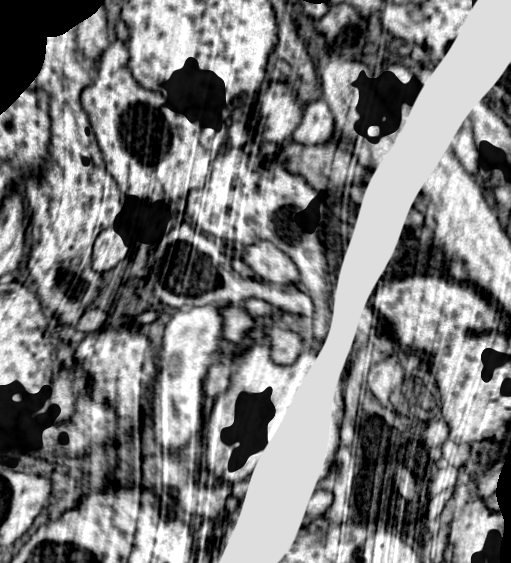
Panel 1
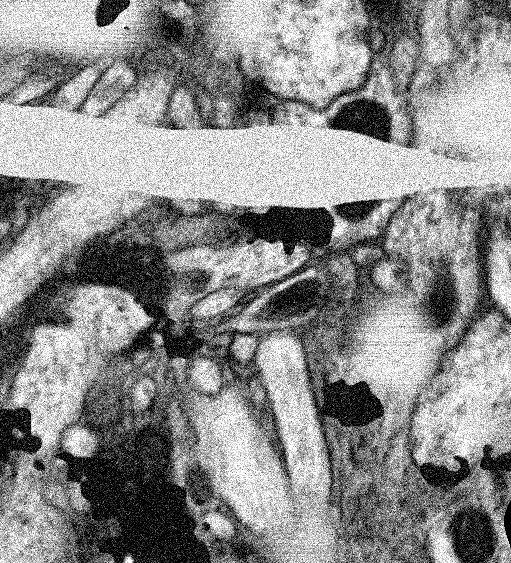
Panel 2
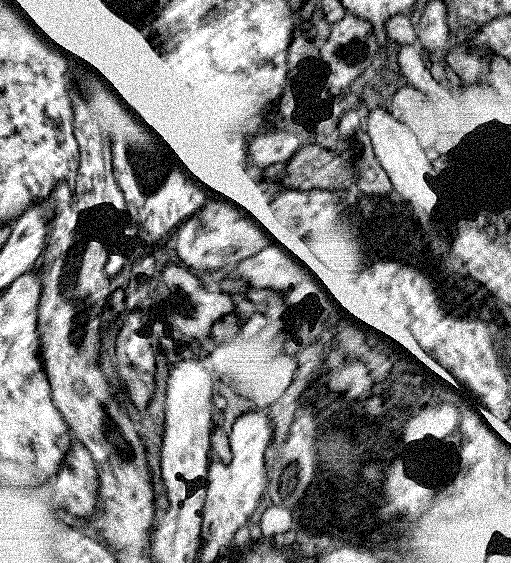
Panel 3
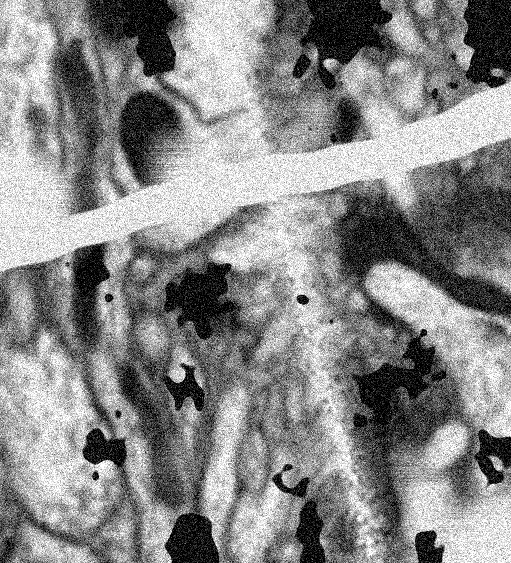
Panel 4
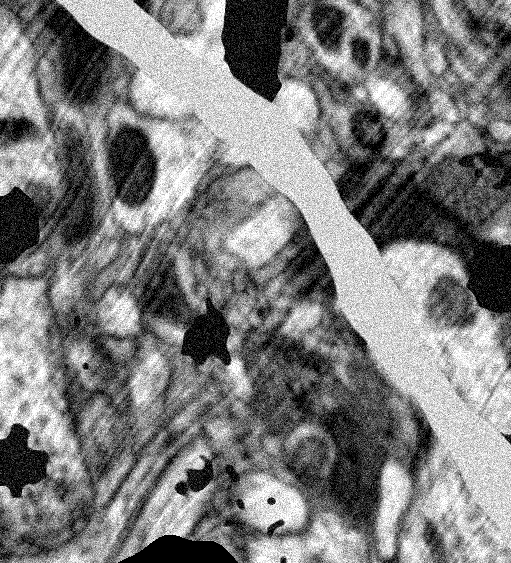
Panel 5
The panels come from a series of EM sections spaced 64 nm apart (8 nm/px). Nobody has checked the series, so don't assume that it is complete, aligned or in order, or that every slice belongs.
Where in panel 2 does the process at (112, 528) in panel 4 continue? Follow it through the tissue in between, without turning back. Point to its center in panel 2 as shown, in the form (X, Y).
(397, 461)

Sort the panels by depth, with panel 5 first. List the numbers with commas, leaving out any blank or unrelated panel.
5, 4, 3, 2, 1

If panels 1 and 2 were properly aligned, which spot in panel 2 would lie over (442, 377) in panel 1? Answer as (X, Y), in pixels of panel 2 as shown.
(87, 375)

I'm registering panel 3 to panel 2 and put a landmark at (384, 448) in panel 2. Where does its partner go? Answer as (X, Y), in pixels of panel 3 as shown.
(93, 446)

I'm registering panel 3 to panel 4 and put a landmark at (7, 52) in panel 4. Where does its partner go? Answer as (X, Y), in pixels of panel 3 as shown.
(18, 72)

